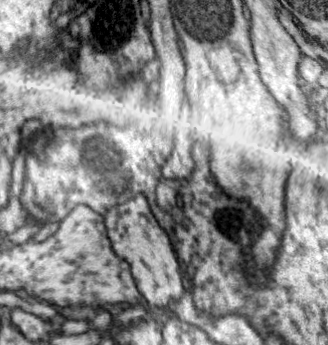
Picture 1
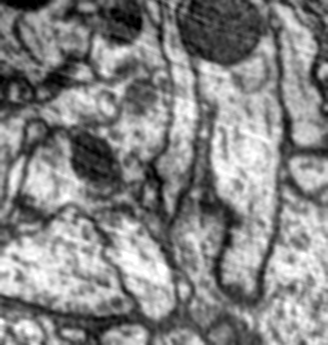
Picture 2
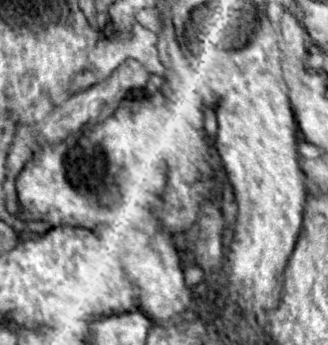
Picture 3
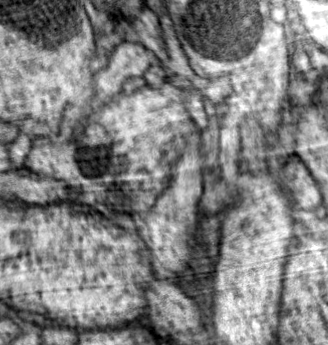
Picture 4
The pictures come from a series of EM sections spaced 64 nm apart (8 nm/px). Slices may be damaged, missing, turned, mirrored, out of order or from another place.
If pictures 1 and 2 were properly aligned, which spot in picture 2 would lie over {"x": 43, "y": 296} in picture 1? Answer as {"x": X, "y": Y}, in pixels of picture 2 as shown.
{"x": 42, "y": 299}

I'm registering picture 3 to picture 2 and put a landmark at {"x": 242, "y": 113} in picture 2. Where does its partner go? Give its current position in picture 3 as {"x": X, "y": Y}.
{"x": 246, "y": 104}

